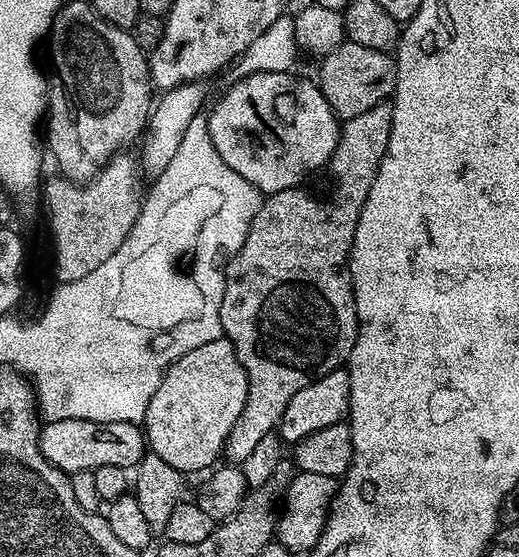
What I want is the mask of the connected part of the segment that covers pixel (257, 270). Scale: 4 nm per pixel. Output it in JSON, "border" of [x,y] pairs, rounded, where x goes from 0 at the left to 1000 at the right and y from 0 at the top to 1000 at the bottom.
{"border":[[[748,183],[705,197],[705,205],[690,205],[690,212],[661,217],[647,268],[628,296],[630,307],[640,307],[640,359],[607,359],[578,334],[511,350],[497,384],[489,384],[489,399],[482,399],[474,434],[437,469],[424,558],[428,592],[451,621],[478,680],[474,729],[466,729],[466,743],[459,743],[459,758],[451,758],[432,797],[430,817],[441,819],[449,835],[461,837],[487,811],[489,799],[528,774],[543,736],[551,736],[559,715],[582,693],[597,693],[613,677],[657,659],[678,634],[690,583],[671,460],[678,454],[697,370],[705,370],[705,348],[713,348],[728,298],[736,298],[753,232],[755,189]]]}

